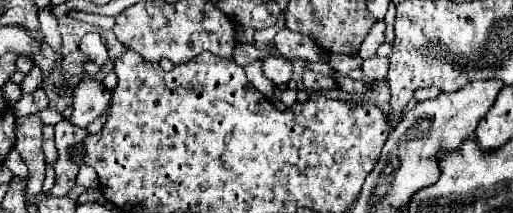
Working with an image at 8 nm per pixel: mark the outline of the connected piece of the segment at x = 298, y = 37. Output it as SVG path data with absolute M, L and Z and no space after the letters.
M279 30L273 38L275 48L285 58L301 58L307 62L319 62L327 60L327 54L313 42L313 38L305 38L303 34L297 34L293 30Z

